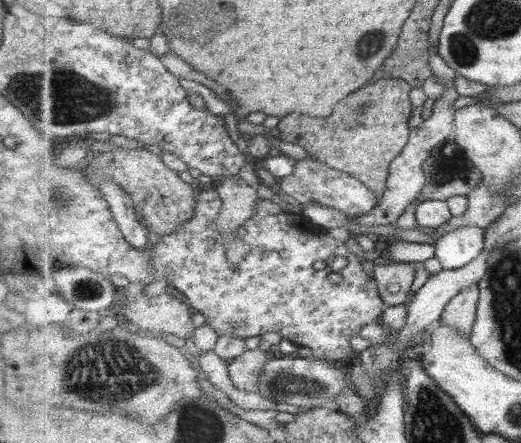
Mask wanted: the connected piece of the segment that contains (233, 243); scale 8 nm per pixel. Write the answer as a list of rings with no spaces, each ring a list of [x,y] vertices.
[[[239,177],[220,179],[216,190],[222,198],[223,210],[214,225],[226,239],[230,260],[240,262],[248,255],[250,246],[238,236],[238,229],[258,213],[258,190]]]

